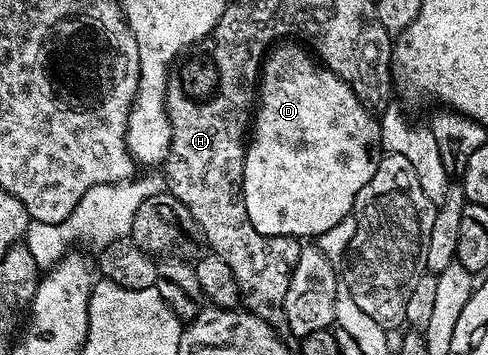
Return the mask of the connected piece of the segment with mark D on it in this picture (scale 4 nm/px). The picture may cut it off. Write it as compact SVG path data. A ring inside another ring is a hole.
M292 41L273 46L262 63L258 106L244 153L244 204L246 217L250 217L250 225L254 225L258 233L274 237L289 235L308 241L311 235L318 237L353 214L356 194L370 181L372 173L356 168L356 94L346 81L313 58L303 46L295 45L300 46Z

